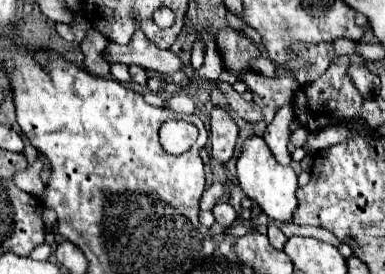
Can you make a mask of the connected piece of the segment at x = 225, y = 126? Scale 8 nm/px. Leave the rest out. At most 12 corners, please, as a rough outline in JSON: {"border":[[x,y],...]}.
{"border":[[211,111],[211,149],[217,161],[233,157],[239,129],[231,115]]}

